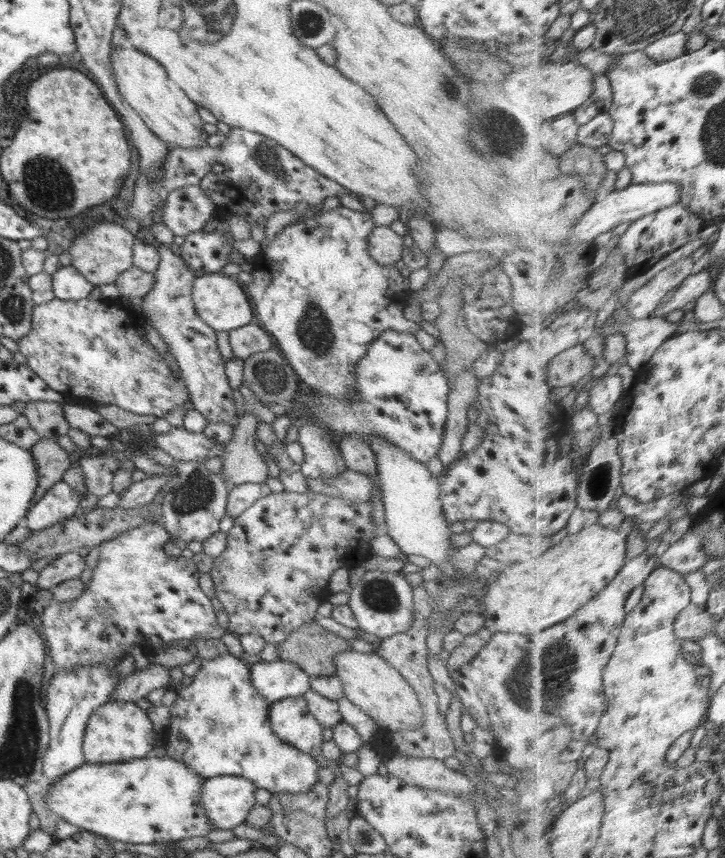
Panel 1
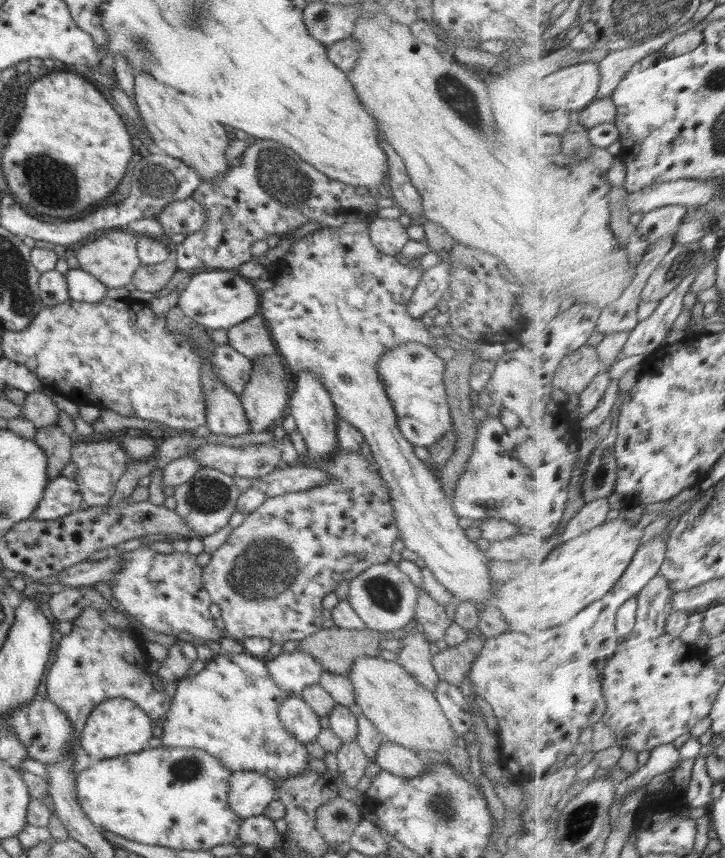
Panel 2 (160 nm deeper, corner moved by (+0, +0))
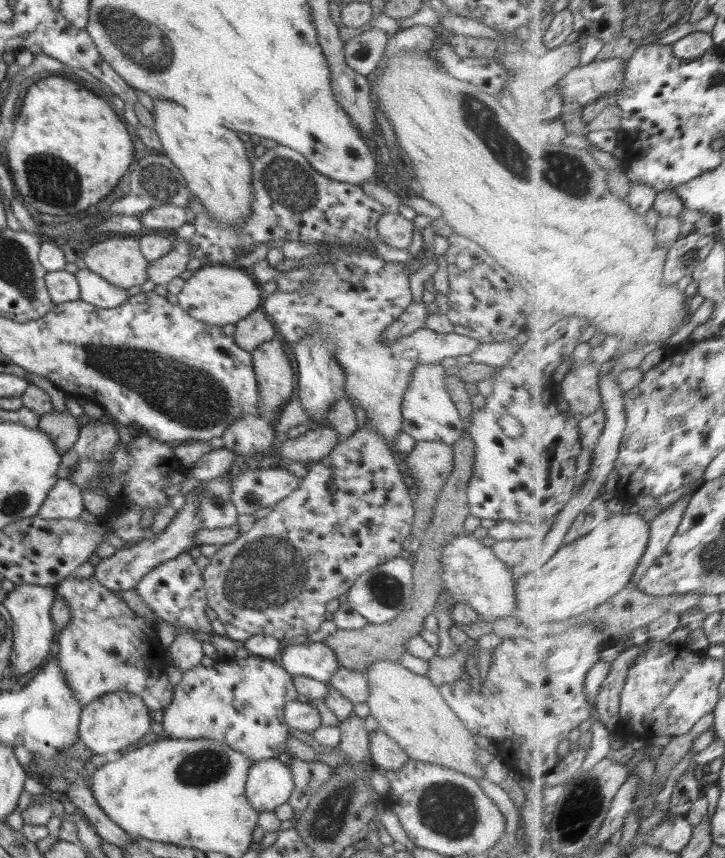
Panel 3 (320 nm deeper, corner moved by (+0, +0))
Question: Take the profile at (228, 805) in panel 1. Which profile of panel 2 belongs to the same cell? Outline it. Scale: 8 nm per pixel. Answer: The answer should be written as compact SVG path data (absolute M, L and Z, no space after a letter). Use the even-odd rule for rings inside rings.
M236 771L229 778L227 803L231 811L242 820L249 816L262 815L274 798L275 780L258 771Z

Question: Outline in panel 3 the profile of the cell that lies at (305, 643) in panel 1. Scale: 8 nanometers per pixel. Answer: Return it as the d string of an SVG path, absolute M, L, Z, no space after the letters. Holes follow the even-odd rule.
M450 375L445 378L445 384L449 396L456 405L458 414L460 414L460 420L464 424L464 431L462 431L462 436L452 446L454 459L452 472L447 478L446 483L444 483L444 487L438 493L431 523L427 526L425 534L421 538L420 547L414 552L416 562L412 567L414 581L412 596L408 599L404 610L401 610L397 618L388 623L368 623L363 628L355 630L338 629L335 634L324 638L321 642L327 644L334 651L340 667L364 673L371 664L378 660L399 662L402 654L407 652L408 639L419 635L424 629L424 619L426 616L434 613L434 606L437 604L439 593L446 585L442 578L443 568L439 561L443 546L448 544L451 538L468 532L464 528L464 521L470 515L466 492L475 461L475 447L473 440L468 435L468 426L470 425L470 414L474 412L474 408L471 405L472 397L465 390L465 381L461 376Z

